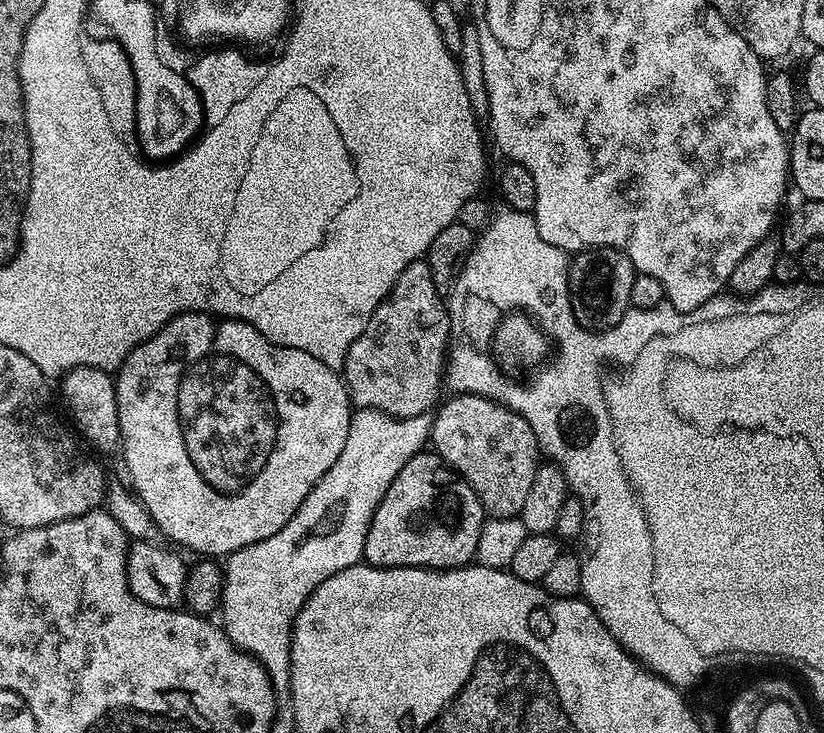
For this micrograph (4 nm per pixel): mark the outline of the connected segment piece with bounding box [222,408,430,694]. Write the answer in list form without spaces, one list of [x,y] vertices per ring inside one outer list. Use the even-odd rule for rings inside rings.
[[[361,408],[353,411],[352,425],[346,434],[346,446],[342,446],[342,454],[338,454],[338,462],[334,462],[334,466],[330,466],[330,470],[322,474],[314,490],[310,490],[302,506],[298,506],[294,518],[290,518],[290,522],[286,522],[282,530],[278,530],[278,534],[270,534],[270,538],[240,548],[227,557],[222,568],[222,596],[224,596],[222,627],[241,652],[247,652],[259,660],[260,665],[266,669],[269,678],[272,679],[272,686],[277,693],[288,692],[292,621],[295,620],[296,613],[300,611],[308,595],[326,577],[364,560],[366,534],[377,506],[382,502],[390,482],[398,478],[398,470],[402,470],[402,466],[406,466],[406,462],[410,462],[412,456],[422,451],[429,440],[430,420],[427,415],[397,418],[387,416],[377,408]]]

